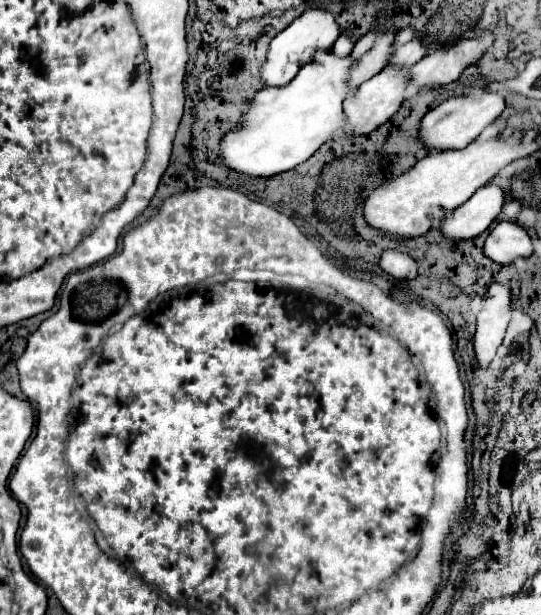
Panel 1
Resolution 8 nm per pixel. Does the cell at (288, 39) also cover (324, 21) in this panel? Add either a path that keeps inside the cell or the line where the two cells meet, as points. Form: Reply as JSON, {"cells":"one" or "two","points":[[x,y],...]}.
{"cells":"one","points":[[306,32]]}

